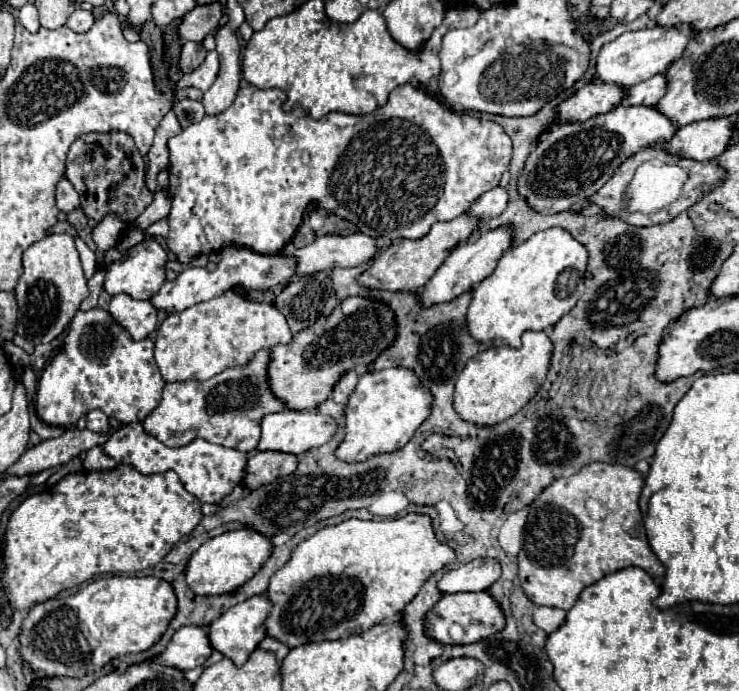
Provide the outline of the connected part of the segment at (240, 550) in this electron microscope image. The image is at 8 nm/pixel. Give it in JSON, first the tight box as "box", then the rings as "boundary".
{"box":[186,528,272,596],"boundary":[[[240,528],[234,532],[224,532],[216,538],[210,538],[204,542],[188,560],[186,564],[186,584],[196,596],[218,596],[226,592],[234,592],[238,586],[248,582],[268,560],[272,550],[270,538],[248,530]]]}

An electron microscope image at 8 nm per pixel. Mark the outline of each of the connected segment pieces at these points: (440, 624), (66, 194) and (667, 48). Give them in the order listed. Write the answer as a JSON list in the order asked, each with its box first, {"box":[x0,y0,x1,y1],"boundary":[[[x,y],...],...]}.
[{"box":[426,592,504,646],"boundary":[[[466,592],[466,594],[444,594],[434,608],[426,614],[426,636],[448,646],[448,644],[472,644],[488,638],[504,628],[504,614],[488,592]]]},{"box":[56,178,78,214],"boundary":[[[62,178],[56,186],[56,204],[66,214],[72,212],[74,208],[78,208],[78,192],[74,190],[74,186],[66,178]]]},{"box":[596,26,694,90],"boundary":[[[654,26],[638,32],[626,32],[600,48],[596,58],[596,80],[604,84],[616,84],[628,90],[630,86],[664,72],[676,58],[682,56],[682,50],[686,48],[692,36],[694,30],[690,26]]]}]

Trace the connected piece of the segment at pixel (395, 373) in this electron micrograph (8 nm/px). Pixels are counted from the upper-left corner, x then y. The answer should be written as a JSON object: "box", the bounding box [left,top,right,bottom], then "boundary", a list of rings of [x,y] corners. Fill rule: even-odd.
{"box":[336,368,430,464],"boundary":[[[388,368],[362,374],[344,408],[346,432],[344,440],[336,448],[336,458],[356,464],[402,448],[414,436],[416,428],[428,418],[430,402],[430,390],[424,388],[416,374],[406,368]]]}

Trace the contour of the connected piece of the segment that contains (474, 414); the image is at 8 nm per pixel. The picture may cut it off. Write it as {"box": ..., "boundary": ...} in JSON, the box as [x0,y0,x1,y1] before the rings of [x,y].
{"box":[454,332,552,426],"boundary":[[[526,332],[524,340],[522,340],[522,348],[518,348],[518,350],[514,350],[510,346],[498,346],[498,348],[488,348],[488,350],[478,352],[478,358],[472,358],[470,362],[466,362],[462,374],[458,376],[456,392],[454,392],[456,414],[464,422],[470,422],[476,426],[494,426],[494,424],[504,422],[506,418],[514,416],[542,386],[546,372],[548,372],[548,364],[550,364],[550,354],[552,354],[552,342],[544,332]]]}

